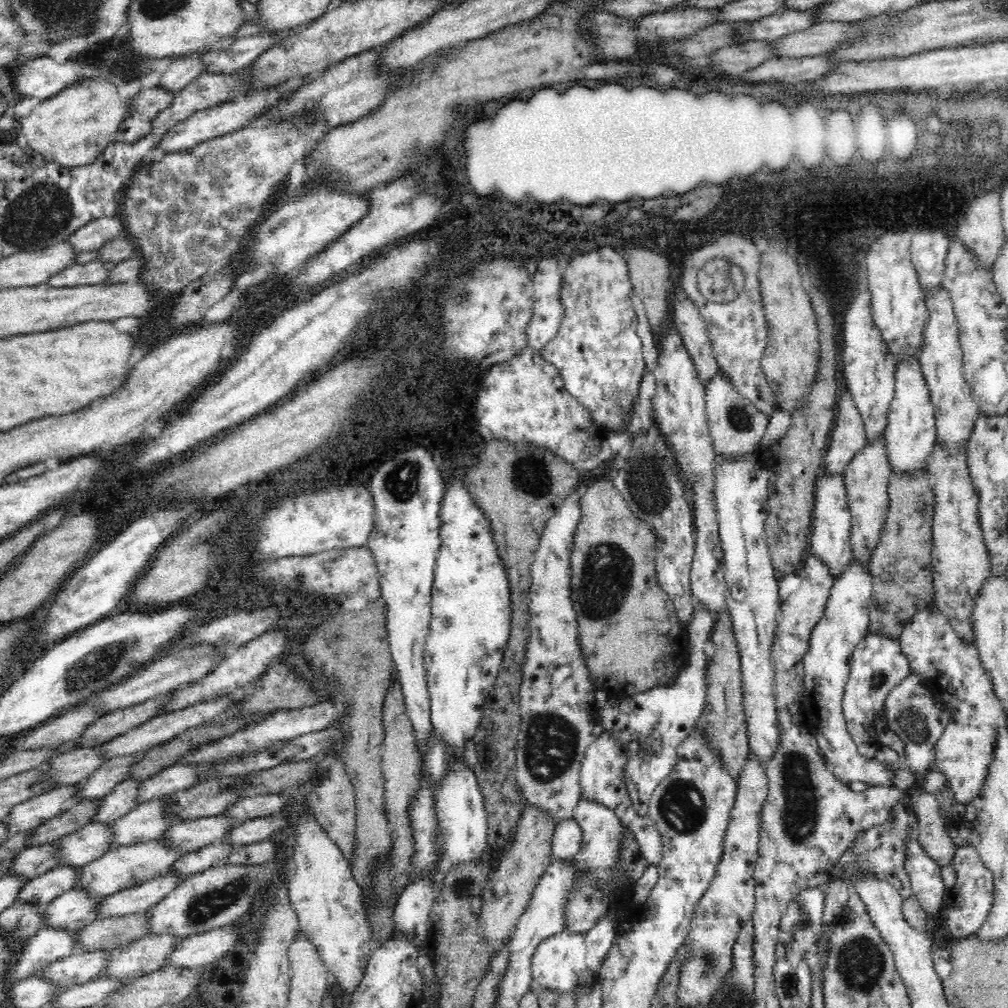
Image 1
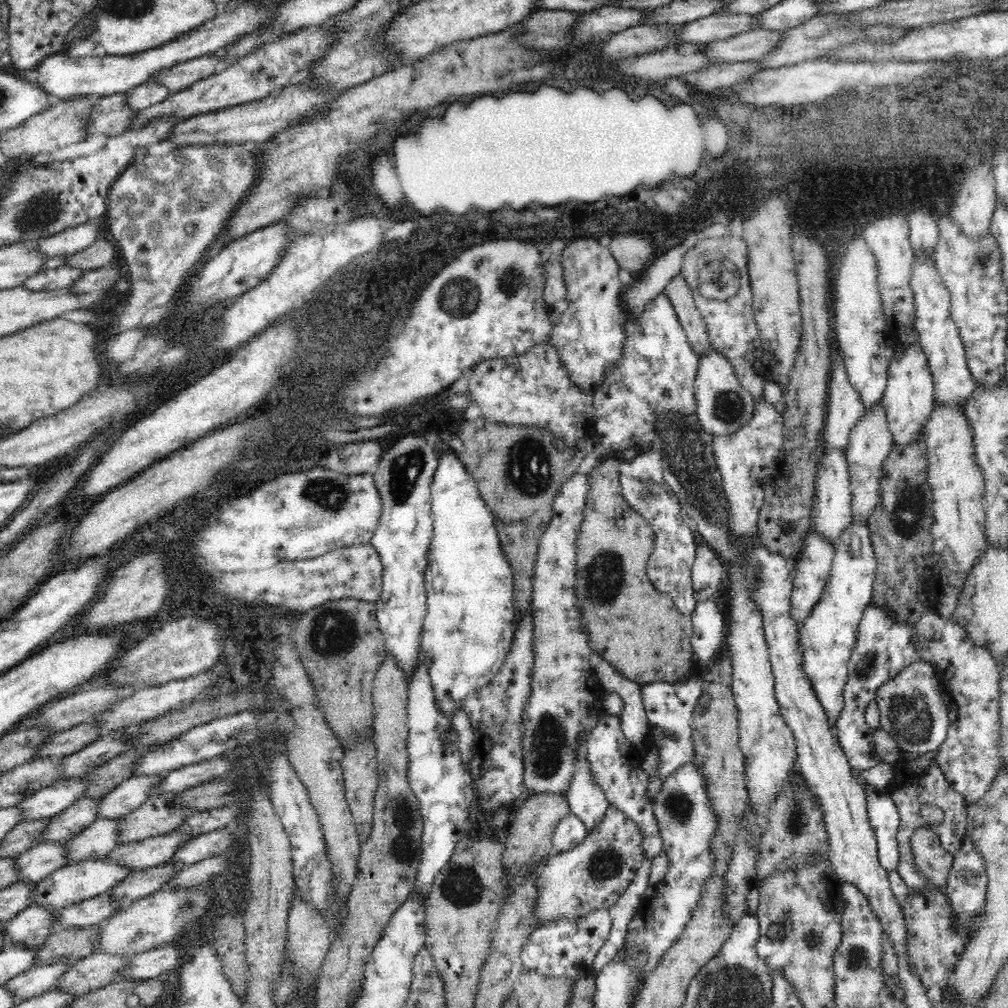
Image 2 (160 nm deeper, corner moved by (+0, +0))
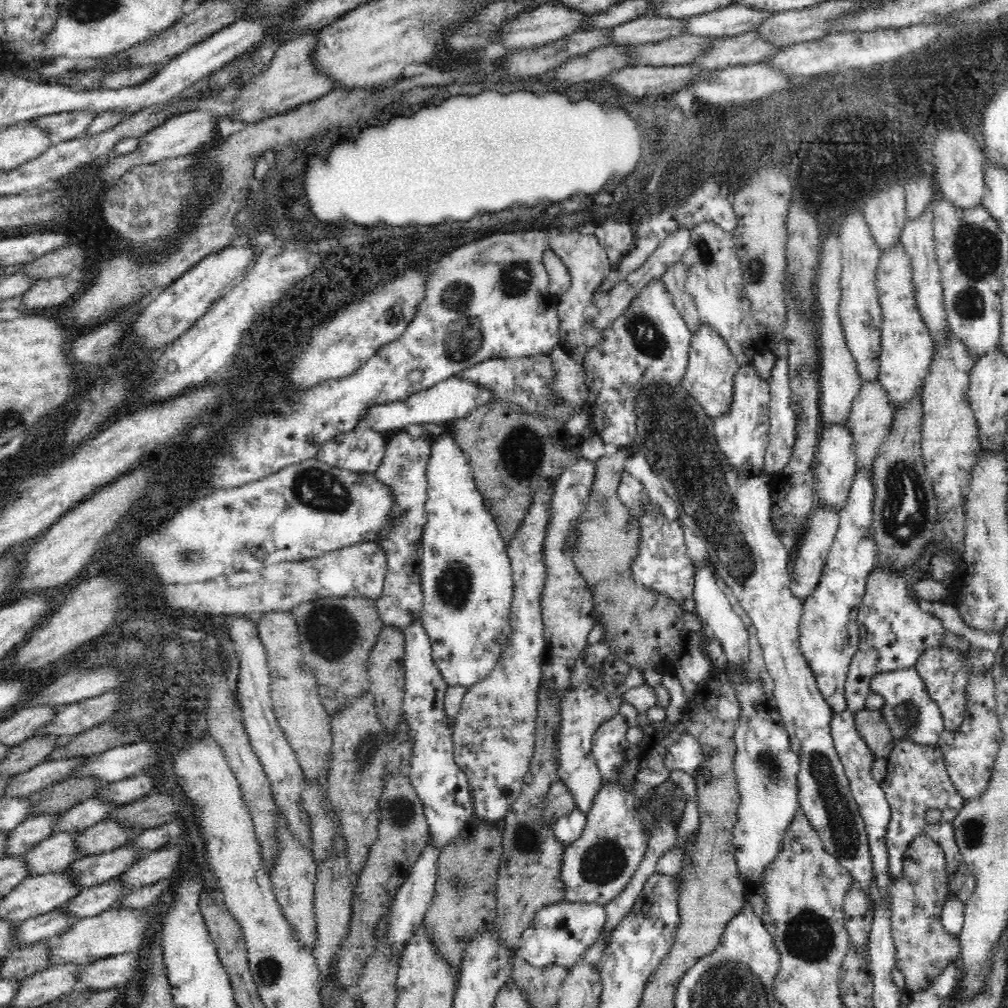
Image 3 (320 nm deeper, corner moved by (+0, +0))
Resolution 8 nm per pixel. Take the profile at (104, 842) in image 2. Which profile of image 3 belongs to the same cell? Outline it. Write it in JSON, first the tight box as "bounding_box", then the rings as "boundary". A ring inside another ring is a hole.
{"bounding_box":[23,832,84,877],"boundary":[[[60,832],[41,840],[23,854],[30,877],[40,876],[48,872],[58,872],[70,866],[72,862],[84,856],[79,856],[75,847],[78,832],[68,834]]]}

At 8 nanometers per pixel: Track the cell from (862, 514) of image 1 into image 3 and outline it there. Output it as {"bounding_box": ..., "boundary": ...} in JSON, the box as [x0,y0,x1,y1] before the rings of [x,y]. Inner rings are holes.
{"bounding_box":[848,379,894,478],"boundary":[[[879,379],[870,382],[861,381],[859,395],[856,395],[852,403],[848,427],[850,427],[852,439],[854,439],[854,448],[856,449],[856,457],[858,457],[857,466],[866,469],[871,474],[871,478],[873,478],[877,448],[887,439],[894,415],[894,407],[892,407],[888,393],[880,384]]]}

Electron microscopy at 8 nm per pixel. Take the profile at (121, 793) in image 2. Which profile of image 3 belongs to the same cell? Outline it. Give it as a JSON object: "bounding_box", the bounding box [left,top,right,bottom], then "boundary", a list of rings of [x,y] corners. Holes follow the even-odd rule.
{"bounding_box":[53,798,120,834],"boundary":[[[97,798],[86,799],[59,814],[59,819],[53,826],[53,834],[60,832],[81,833],[85,828],[107,820],[107,814],[118,806],[120,804],[105,802],[105,800],[98,800]]]}

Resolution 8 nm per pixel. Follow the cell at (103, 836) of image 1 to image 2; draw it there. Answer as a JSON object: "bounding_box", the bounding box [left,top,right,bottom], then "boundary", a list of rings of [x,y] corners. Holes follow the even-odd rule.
{"bounding_box":[13,841,70,882],"boundary":[[[65,841],[44,842],[13,857],[18,882],[38,882],[58,868],[70,864]]]}

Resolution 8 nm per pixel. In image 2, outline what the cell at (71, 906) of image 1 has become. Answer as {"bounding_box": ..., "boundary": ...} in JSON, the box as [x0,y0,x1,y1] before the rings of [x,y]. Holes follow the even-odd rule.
{"bounding_box":[3,906,58,950],"boundary":[[[39,906],[21,910],[14,918],[3,924],[7,945],[22,945],[28,950],[42,945],[50,933],[58,930],[55,926],[56,913]]]}

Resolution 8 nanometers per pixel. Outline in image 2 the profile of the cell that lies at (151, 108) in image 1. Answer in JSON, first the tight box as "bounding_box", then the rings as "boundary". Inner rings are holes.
{"bounding_box":[87,92,138,137],"boundary":[[[127,92],[101,97],[95,102],[90,115],[87,134],[106,134],[115,137],[130,131],[138,110],[131,110],[125,102]]]}

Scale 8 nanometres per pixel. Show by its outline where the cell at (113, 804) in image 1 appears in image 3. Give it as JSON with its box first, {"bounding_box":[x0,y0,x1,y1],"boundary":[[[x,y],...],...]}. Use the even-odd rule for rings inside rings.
{"bounding_box":[3,814,58,856],"boundary":[[[38,814],[38,816],[30,816],[20,822],[16,828],[9,830],[3,856],[23,855],[41,840],[54,835],[53,826],[58,819],[58,814]]]}

